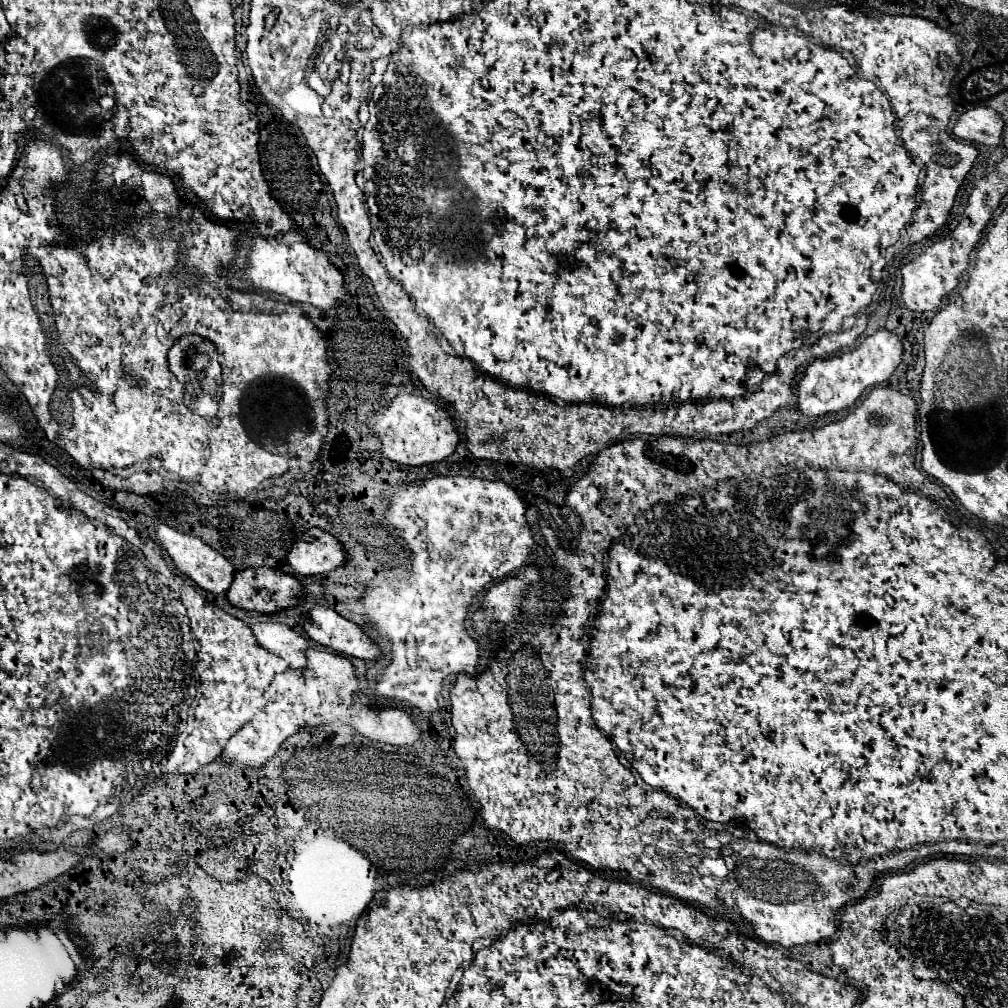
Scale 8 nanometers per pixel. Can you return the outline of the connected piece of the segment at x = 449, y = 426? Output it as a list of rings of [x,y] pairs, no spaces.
[[[400,394],[392,402],[392,406],[384,408],[382,412],[368,418],[368,428],[372,434],[380,438],[384,444],[384,456],[408,466],[422,466],[422,464],[434,464],[450,456],[460,438],[456,434],[456,428],[442,408],[438,408],[434,402],[412,396],[412,394]]]

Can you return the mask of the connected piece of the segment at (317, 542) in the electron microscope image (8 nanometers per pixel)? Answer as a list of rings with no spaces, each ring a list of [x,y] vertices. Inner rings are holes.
[[[312,528],[292,544],[288,564],[302,576],[314,576],[344,566],[346,552],[332,534]]]

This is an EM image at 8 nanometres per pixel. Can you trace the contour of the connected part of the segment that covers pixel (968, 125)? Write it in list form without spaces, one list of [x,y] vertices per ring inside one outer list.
[[[990,106],[970,108],[960,116],[960,120],[954,126],[954,134],[960,140],[968,140],[974,144],[998,146],[1002,144],[1002,132],[1004,132],[1004,120]]]

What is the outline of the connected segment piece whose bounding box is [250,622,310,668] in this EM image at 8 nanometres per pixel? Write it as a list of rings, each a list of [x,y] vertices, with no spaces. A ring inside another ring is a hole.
[[[256,622],[250,626],[256,640],[262,648],[270,650],[272,654],[290,662],[290,668],[304,668],[306,666],[306,650],[310,648],[310,640],[302,634],[294,632],[286,624],[276,622]]]

